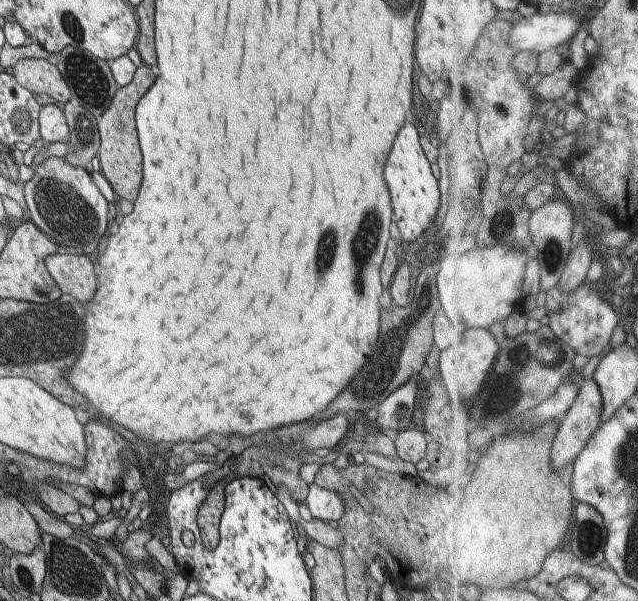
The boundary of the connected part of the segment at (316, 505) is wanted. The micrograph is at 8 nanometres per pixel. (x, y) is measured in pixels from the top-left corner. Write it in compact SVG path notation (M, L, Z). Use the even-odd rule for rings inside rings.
M315 482L309 485L305 501L315 520L339 521L345 513L345 503L336 491L319 487Z

